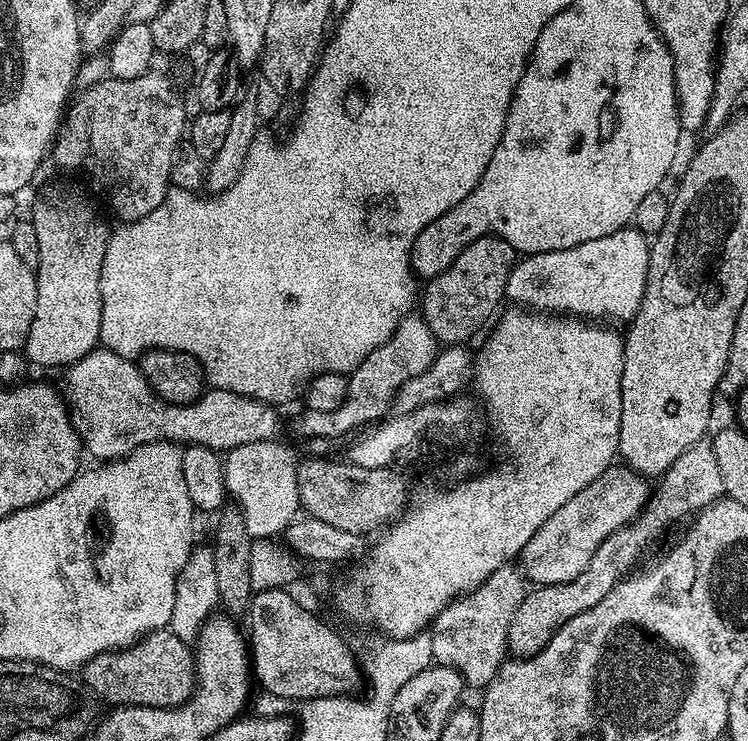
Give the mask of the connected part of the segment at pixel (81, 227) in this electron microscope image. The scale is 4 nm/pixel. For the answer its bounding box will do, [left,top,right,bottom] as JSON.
[22,192,110,370]

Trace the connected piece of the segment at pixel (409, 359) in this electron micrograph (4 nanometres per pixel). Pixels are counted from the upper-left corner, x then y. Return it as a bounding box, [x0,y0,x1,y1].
[292,314,438,440]

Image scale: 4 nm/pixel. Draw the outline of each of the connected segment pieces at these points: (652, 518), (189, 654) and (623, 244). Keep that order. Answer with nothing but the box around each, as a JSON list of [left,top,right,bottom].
[[508,439,724,657],[82,628,196,708],[504,226,649,326]]

